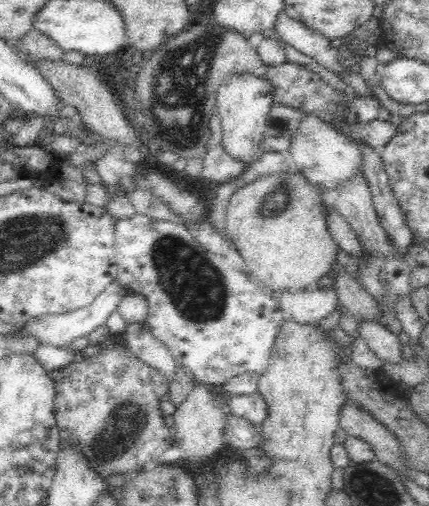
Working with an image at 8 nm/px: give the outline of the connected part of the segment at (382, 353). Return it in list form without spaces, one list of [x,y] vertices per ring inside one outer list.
[[[357,319],[359,338],[379,359],[387,360],[399,366],[403,361],[402,344],[398,335],[392,333],[374,319]]]

